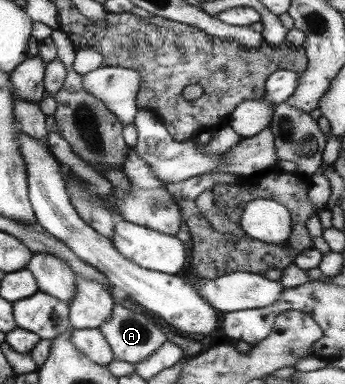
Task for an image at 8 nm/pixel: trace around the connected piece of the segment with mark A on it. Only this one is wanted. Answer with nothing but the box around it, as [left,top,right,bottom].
[99,303,168,366]

